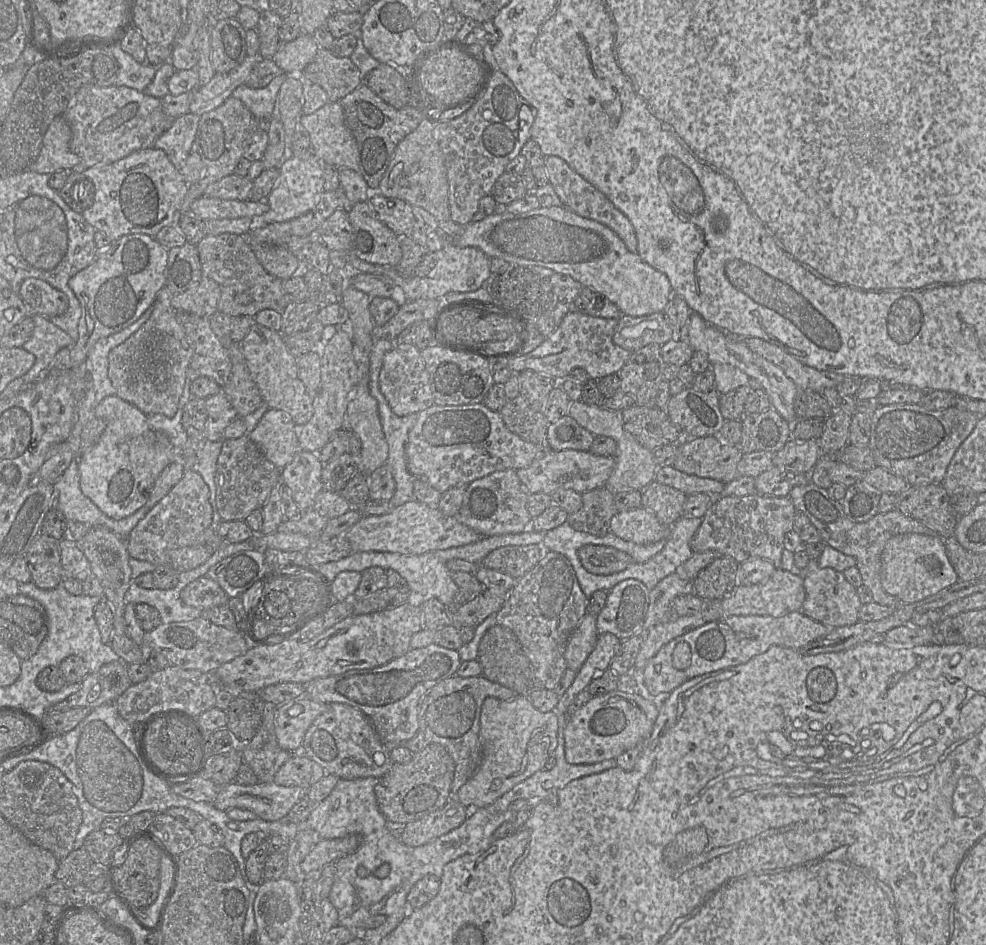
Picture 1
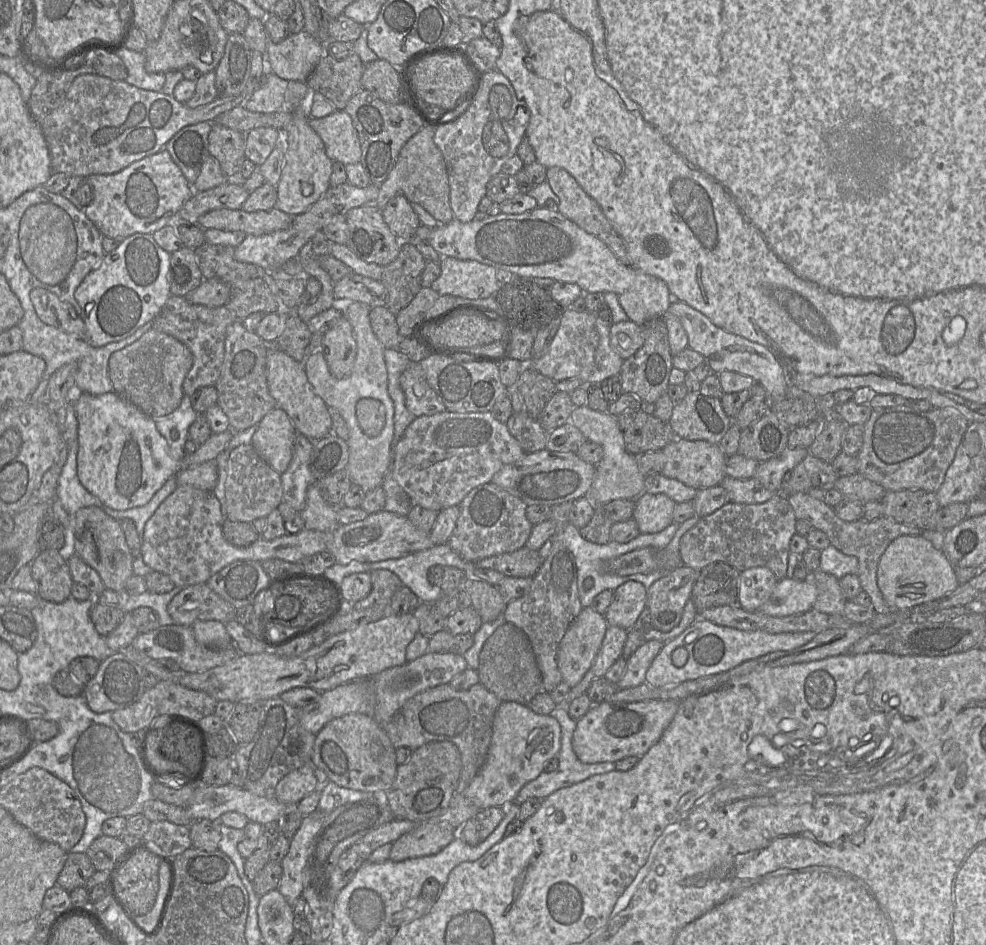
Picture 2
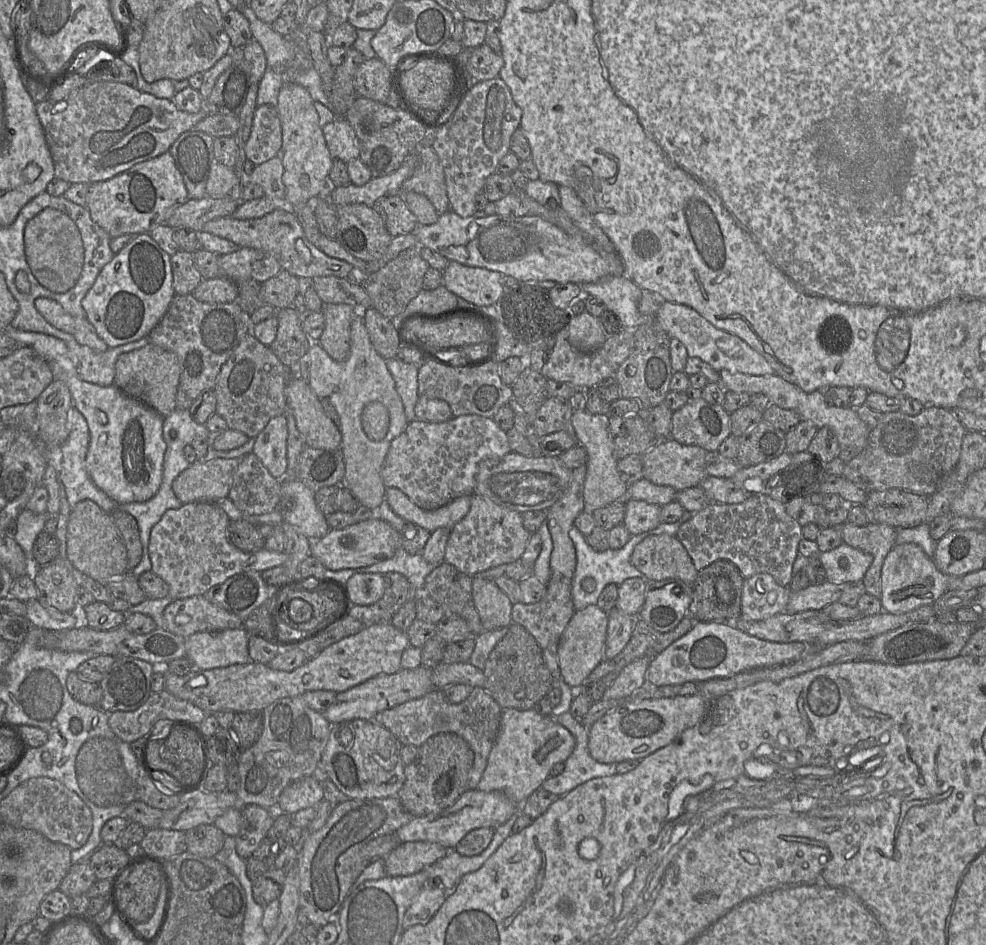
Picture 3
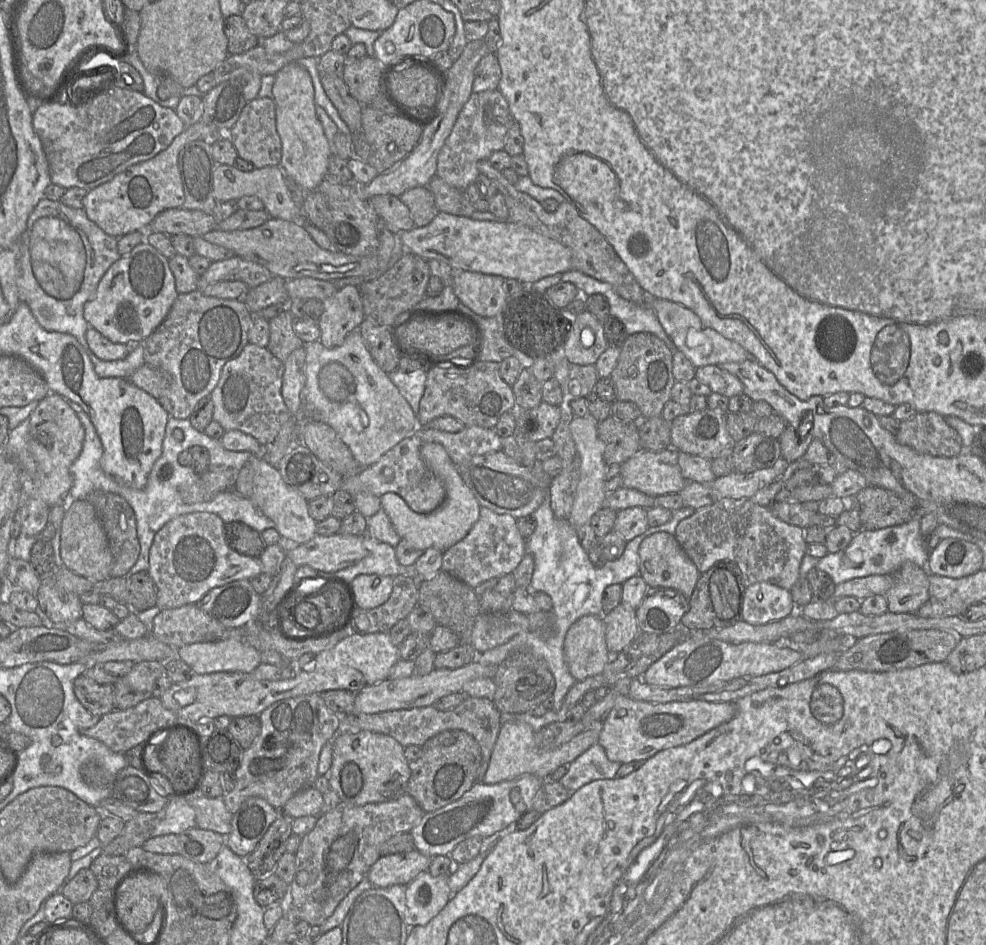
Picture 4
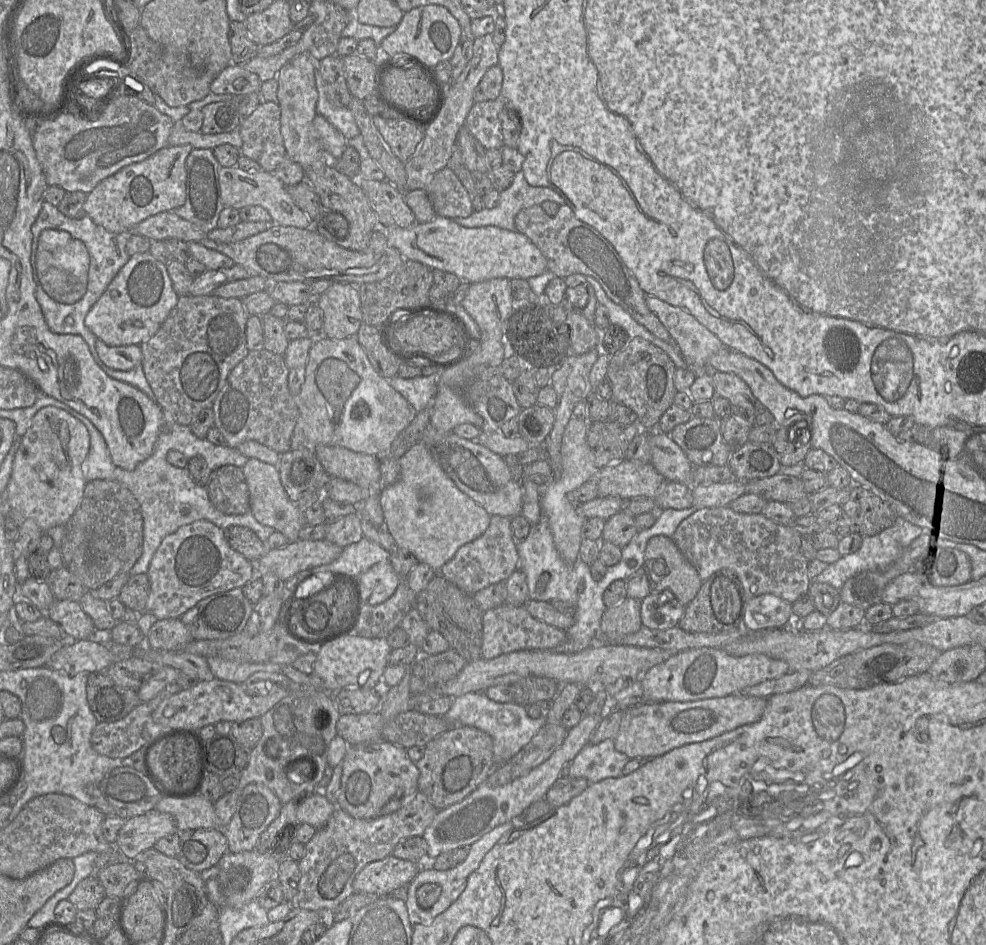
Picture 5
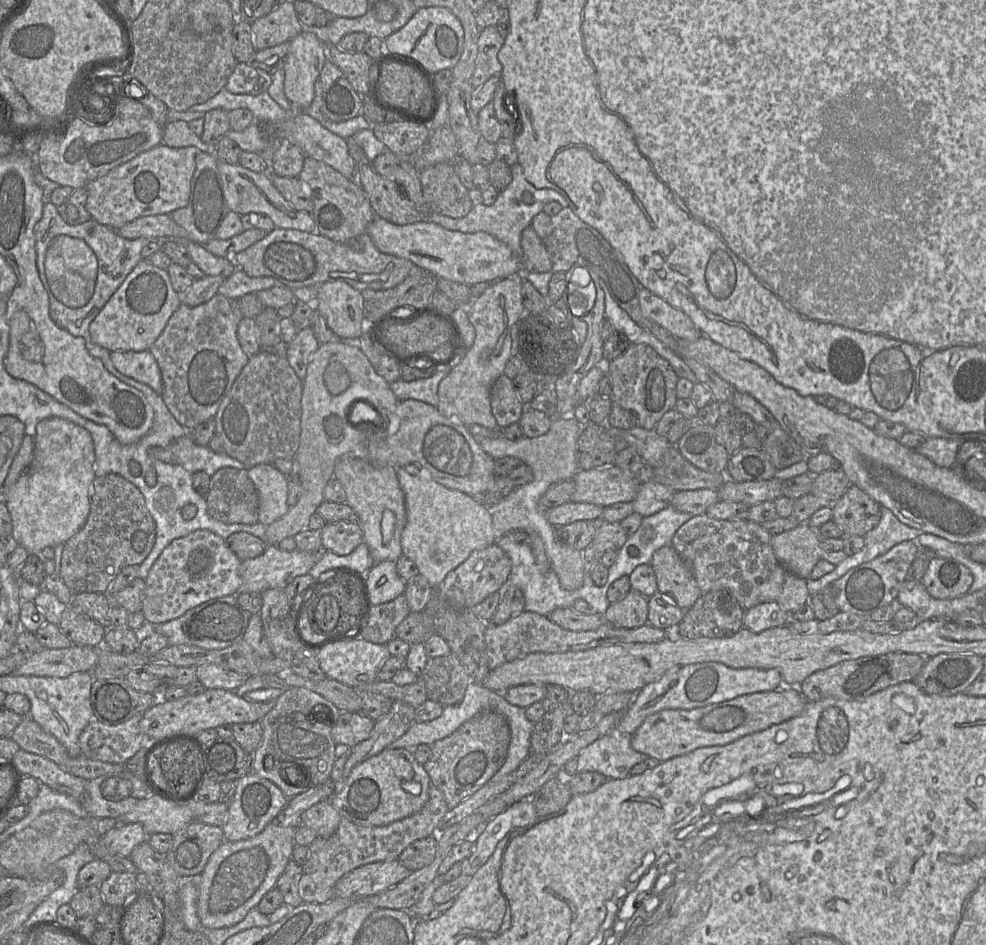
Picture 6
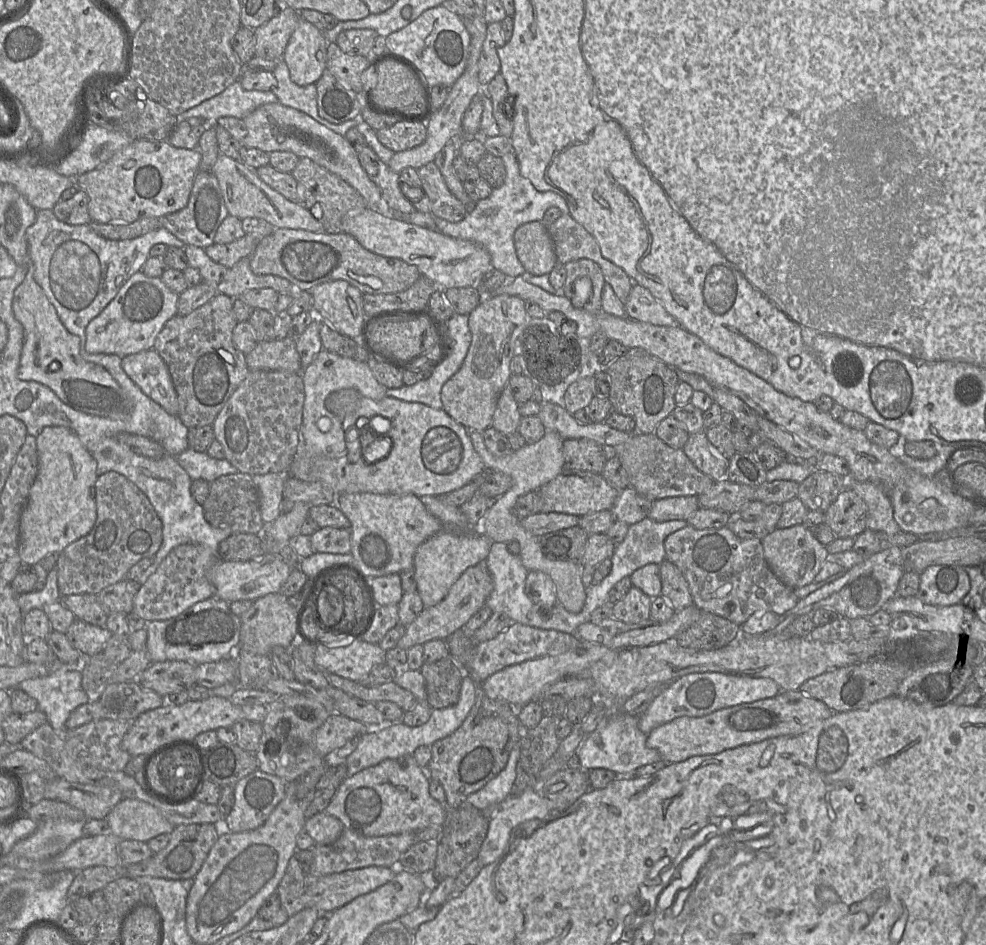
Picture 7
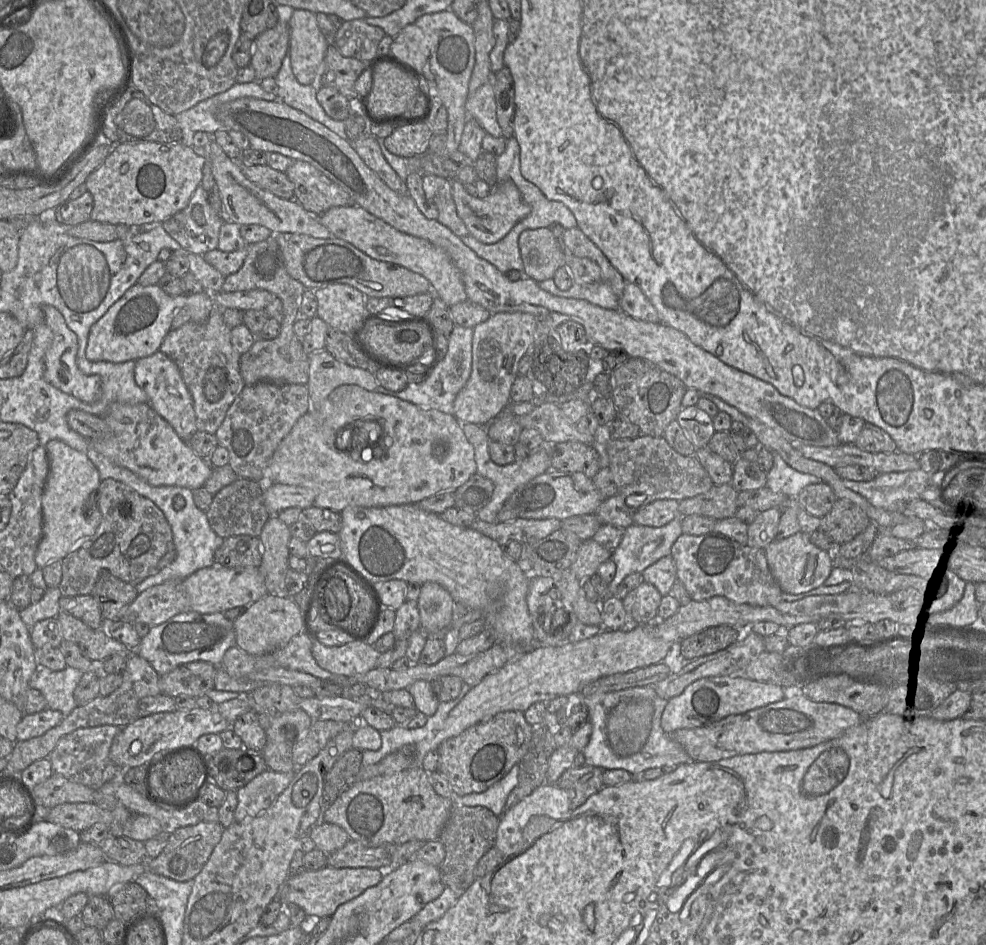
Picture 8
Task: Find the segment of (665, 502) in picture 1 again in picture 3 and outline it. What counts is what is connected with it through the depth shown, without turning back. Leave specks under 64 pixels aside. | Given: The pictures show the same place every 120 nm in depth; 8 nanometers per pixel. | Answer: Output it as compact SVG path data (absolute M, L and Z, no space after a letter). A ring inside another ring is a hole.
M623 499L625 502L625 517L623 525L631 536L639 535L655 529L660 523L661 508L640 500Z

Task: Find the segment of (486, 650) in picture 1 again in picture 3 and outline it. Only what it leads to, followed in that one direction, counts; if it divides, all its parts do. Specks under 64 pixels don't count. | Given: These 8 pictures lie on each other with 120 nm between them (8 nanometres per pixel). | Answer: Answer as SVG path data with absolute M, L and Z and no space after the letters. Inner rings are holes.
M512 623L501 628L506 627L507 635L496 645L486 661L483 688L503 710L530 710L552 689L553 677L534 637L520 625Z

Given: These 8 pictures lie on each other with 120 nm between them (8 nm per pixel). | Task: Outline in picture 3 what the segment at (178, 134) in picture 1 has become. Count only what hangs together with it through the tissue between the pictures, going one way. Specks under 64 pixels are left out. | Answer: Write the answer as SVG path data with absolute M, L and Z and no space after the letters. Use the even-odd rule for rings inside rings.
M191 129L182 133L171 145L175 165L183 177L190 199L200 199L206 195L206 183L213 161L214 137Z

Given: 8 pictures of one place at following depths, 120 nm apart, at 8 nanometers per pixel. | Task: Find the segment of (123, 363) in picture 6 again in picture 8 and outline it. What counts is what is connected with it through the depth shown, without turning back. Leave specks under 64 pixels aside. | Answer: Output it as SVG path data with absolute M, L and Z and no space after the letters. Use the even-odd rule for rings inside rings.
M157 351L135 361L134 379L146 393L153 410L170 424L182 440L188 442L197 432L196 416L192 396L177 365L167 355Z

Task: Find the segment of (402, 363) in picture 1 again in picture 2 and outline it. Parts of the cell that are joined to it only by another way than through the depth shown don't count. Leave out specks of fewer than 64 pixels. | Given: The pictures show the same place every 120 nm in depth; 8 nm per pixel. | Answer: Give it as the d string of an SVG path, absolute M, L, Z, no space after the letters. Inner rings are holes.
M411 362L401 374L399 383L405 395L405 405L415 416L431 416L446 411L444 404L427 383L418 362Z

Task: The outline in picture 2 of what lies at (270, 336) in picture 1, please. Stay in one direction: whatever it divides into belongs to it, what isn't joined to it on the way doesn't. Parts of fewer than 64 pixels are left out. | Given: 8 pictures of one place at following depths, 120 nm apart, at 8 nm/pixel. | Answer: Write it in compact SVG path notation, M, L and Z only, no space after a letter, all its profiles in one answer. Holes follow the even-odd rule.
M269 344L266 376L268 389L276 402L276 406L285 411L297 433L304 435L313 442L333 434L332 419L328 412L328 406L314 392L305 374L303 363L295 361L276 348L274 344Z

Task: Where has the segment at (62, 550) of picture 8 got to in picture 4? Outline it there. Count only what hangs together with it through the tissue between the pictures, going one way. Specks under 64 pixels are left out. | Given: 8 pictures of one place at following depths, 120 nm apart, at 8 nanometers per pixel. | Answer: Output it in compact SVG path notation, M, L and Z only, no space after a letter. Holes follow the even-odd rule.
M50 392L38 402L37 407L29 416L28 449L37 463L37 475L34 480L24 479L24 496L38 498L50 507L67 504L67 494L72 486L70 467L82 450L85 436L81 422L67 401L70 400Z

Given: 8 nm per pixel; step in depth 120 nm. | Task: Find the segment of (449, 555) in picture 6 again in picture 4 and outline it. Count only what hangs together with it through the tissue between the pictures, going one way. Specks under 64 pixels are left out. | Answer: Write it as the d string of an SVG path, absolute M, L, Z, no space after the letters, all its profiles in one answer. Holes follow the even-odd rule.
M435 442L424 443L421 446L420 453L428 468L444 484L446 490L444 502L430 513L419 514L413 511L398 494L388 492L380 497L381 507L388 515L401 540L423 552L428 548L436 548L444 552L468 534L479 519L481 506L462 480L457 466L452 462L441 444Z

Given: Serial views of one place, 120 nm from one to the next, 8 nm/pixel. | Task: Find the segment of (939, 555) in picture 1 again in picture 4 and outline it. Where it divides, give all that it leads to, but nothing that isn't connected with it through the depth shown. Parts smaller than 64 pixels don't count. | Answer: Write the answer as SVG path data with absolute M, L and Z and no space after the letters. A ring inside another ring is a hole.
M905 562L893 574L894 583L885 597L888 612L901 614L916 613L930 599L929 572L927 568Z

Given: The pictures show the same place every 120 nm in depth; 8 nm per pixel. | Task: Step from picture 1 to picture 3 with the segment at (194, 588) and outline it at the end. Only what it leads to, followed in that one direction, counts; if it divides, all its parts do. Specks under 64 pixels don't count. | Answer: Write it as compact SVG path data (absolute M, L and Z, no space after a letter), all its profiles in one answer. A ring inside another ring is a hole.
M203 595L173 600L163 612L165 630L184 638L197 632L240 628L243 620L209 602Z

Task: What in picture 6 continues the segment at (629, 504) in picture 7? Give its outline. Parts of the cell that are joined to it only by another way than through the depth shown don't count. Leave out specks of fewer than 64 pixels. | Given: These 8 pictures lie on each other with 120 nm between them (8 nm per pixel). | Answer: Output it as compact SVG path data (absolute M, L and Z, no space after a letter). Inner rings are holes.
M641 479L632 501L635 513L650 516L671 505L675 491L652 479Z

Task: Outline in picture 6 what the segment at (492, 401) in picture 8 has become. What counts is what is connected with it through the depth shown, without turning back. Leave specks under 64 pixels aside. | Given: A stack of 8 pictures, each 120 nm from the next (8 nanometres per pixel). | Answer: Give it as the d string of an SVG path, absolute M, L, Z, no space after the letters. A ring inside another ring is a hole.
M506 277L490 283L485 291L466 307L468 319L475 329L475 340L462 359L439 383L437 410L440 414L464 426L478 424L488 429L498 429L491 412L490 392L493 383L503 374L505 364L511 357L511 328L525 312L527 311L521 297L521 278L518 277Z

